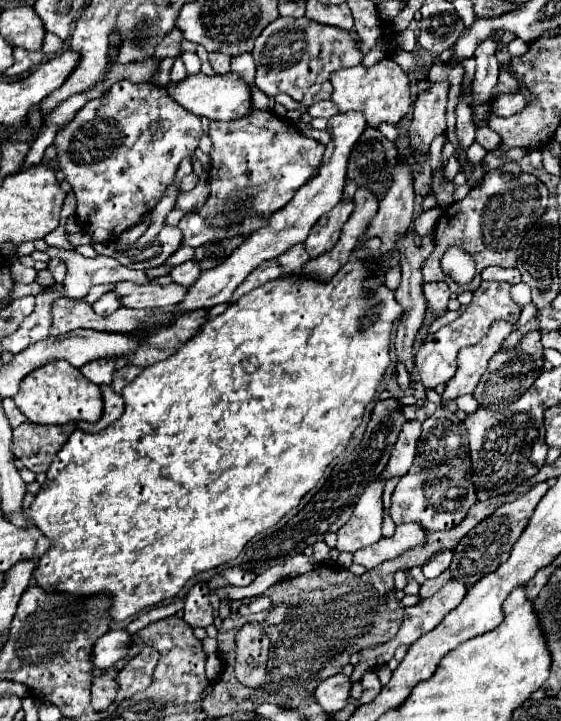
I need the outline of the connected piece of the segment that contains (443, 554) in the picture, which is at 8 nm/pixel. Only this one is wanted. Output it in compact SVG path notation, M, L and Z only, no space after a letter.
M438 550L432 554L432 558L422 566L422 572L426 578L436 578L440 576L452 562L452 550Z

